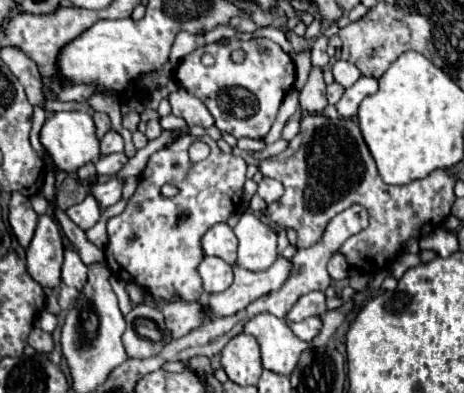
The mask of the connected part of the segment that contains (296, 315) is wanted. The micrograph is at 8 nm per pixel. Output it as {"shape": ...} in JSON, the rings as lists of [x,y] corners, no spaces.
{"shape":[[[311,291],[303,297],[299,297],[299,301],[293,305],[293,309],[287,313],[287,321],[303,321],[307,317],[313,315],[325,315],[327,307],[325,307],[325,295],[321,291]]]}

